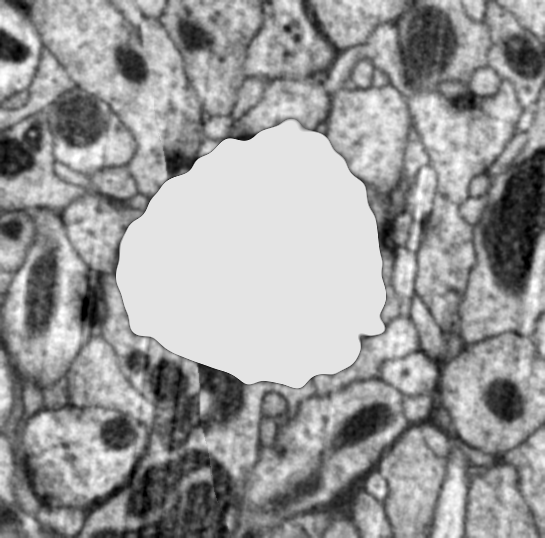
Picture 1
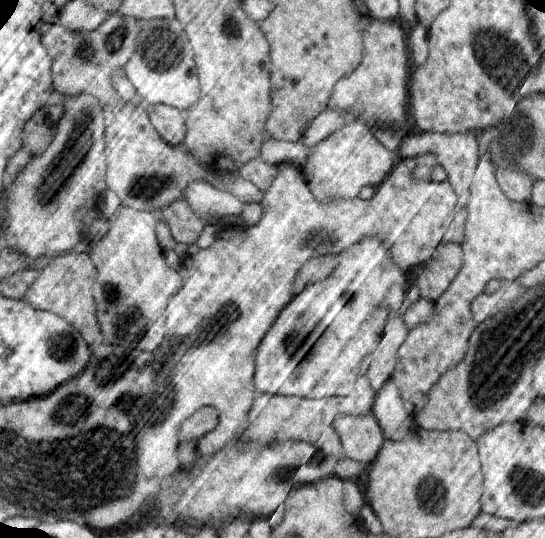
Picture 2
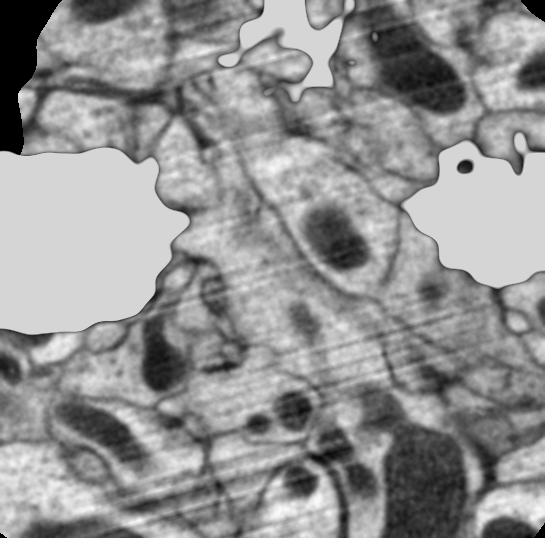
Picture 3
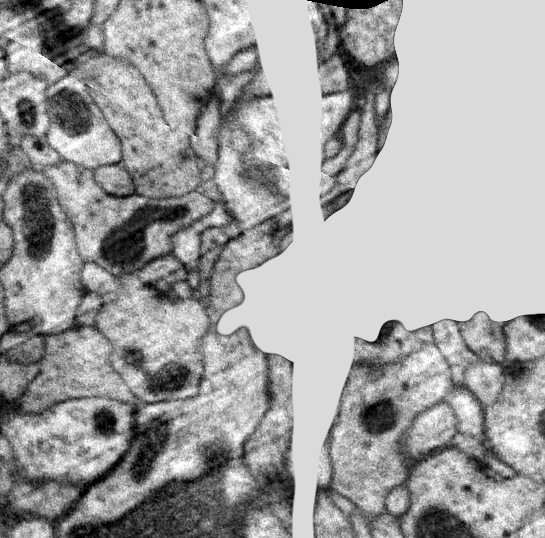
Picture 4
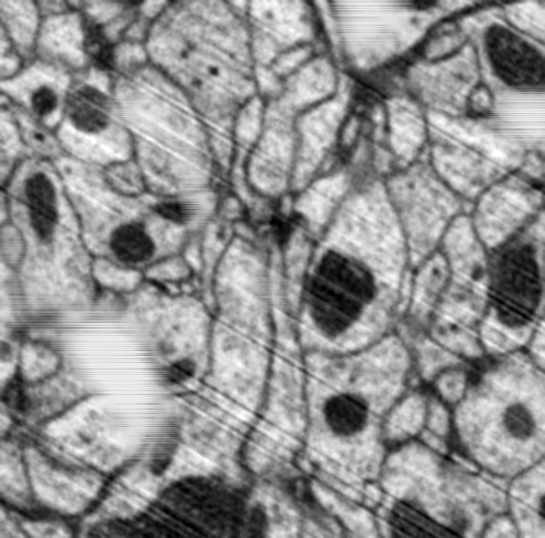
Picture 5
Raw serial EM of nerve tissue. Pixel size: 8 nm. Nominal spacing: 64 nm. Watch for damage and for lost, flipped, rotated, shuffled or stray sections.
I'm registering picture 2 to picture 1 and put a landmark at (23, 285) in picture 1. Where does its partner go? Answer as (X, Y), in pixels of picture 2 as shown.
(39, 171)

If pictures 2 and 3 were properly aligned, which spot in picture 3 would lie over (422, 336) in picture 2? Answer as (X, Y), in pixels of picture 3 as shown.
(376, 142)

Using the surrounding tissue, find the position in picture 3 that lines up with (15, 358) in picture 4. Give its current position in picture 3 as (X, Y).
(200, 509)

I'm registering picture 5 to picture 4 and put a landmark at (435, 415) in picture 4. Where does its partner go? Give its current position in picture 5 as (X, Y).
(401, 409)

